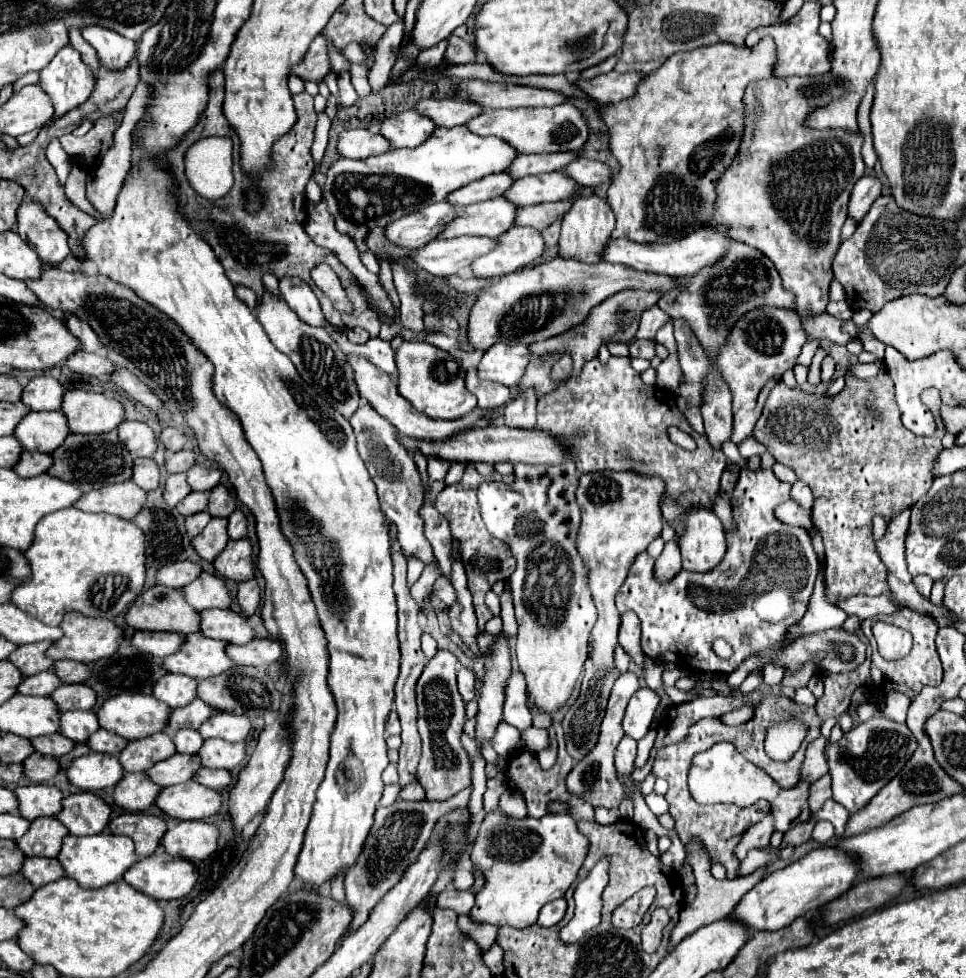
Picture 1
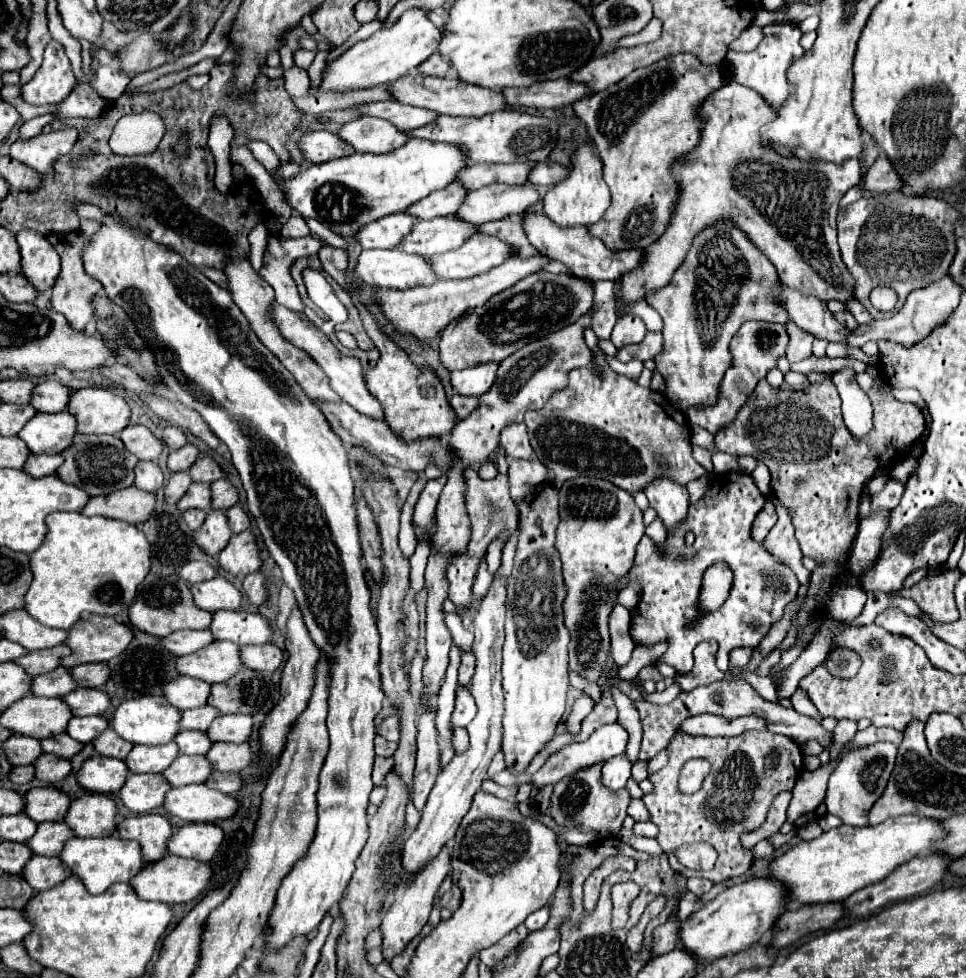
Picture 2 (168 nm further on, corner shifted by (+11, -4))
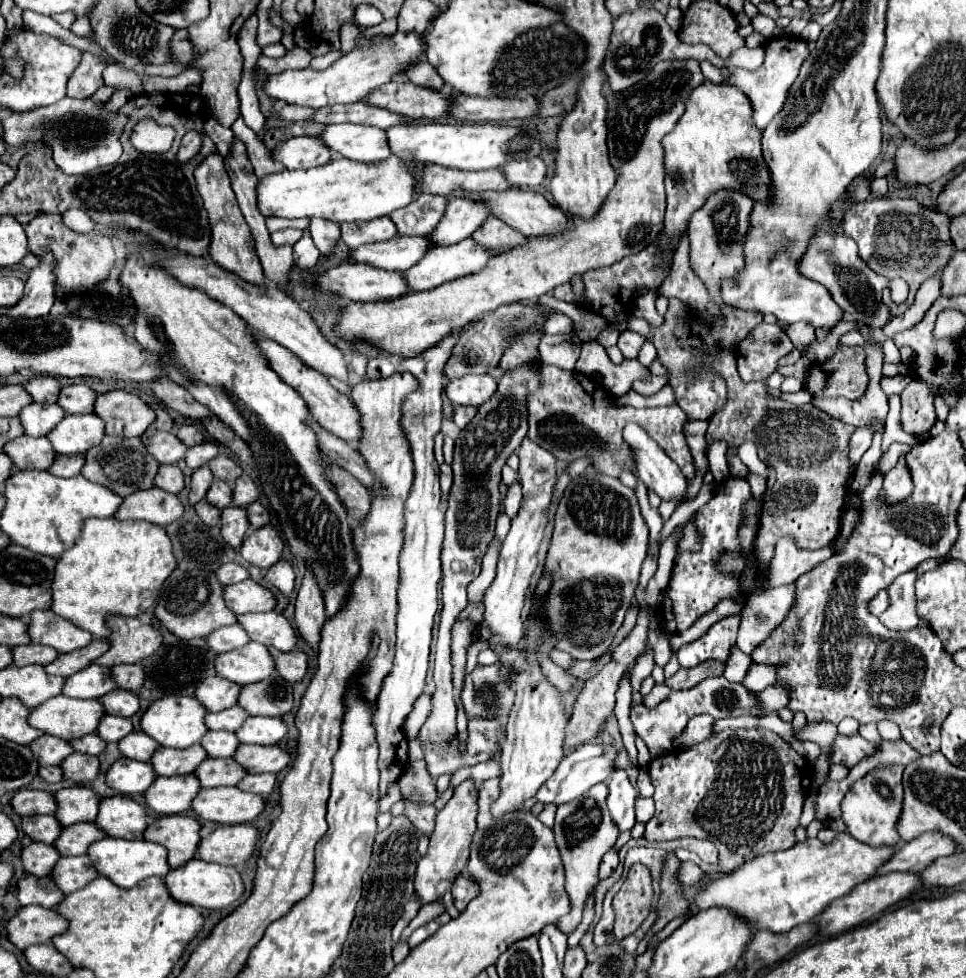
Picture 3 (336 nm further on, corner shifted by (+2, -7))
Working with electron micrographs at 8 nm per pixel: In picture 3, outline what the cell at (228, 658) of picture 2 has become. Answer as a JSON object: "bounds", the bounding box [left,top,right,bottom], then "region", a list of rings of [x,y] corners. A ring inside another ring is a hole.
{"bounds":[215,641,275,685],"region":[[[251,641],[245,647],[221,653],[215,659],[215,671],[219,677],[225,677],[237,685],[247,685],[267,679],[275,671],[275,665],[267,647]]]}

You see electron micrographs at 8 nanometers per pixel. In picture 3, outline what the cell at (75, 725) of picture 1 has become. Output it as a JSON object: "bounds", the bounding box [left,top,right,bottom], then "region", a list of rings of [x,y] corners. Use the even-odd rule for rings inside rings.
{"bounds":[97,715,133,743],"region":[[[105,715],[99,725],[97,725],[97,735],[103,739],[103,741],[113,741],[117,743],[119,739],[123,739],[127,733],[133,731],[133,725],[131,725],[131,719],[125,719],[125,717],[117,717],[117,715]]]}

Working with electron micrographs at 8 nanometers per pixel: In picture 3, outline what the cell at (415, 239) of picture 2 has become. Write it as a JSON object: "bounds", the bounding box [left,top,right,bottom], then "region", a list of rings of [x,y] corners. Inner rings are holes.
{"bounds":[353,235,435,271],"region":[[[397,235],[395,239],[383,241],[383,243],[369,243],[367,247],[359,247],[353,253],[355,261],[365,261],[381,269],[391,269],[391,271],[407,271],[419,259],[431,249],[435,243],[431,239],[417,235],[417,237],[407,237],[407,235]]]}

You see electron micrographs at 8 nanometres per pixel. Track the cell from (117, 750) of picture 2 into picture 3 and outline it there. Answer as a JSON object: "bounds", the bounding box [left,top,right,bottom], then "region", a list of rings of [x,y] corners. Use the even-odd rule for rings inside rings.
{"bounds":[117,731,157,761],"region":[[[131,731],[117,743],[117,747],[123,757],[129,757],[135,761],[149,761],[157,743],[141,731]]]}

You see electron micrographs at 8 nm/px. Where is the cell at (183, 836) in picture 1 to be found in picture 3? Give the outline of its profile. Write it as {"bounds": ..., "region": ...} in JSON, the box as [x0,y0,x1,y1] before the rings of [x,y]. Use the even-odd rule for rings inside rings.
{"bounds":[197,825,257,865],"region":[[[219,825],[197,845],[197,857],[219,865],[241,865],[249,859],[257,843],[253,825]]]}

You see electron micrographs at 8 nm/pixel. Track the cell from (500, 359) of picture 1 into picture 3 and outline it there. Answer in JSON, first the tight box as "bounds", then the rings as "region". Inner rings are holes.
{"bounds":[447,375,497,407],"region":[[[465,375],[447,385],[447,397],[453,405],[479,407],[495,395],[497,381],[491,375]]]}

